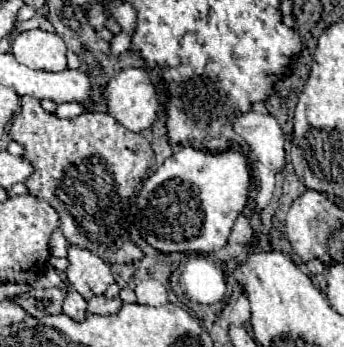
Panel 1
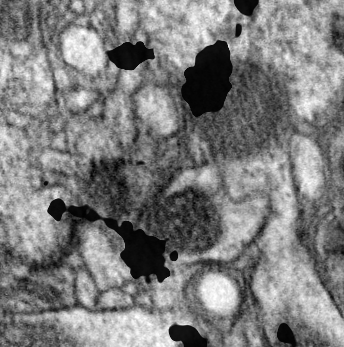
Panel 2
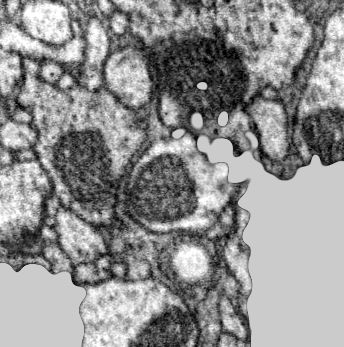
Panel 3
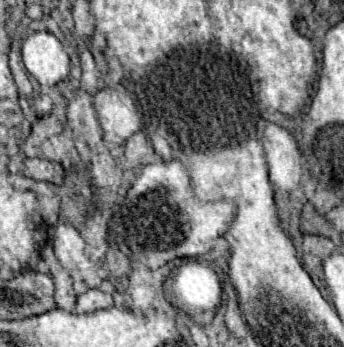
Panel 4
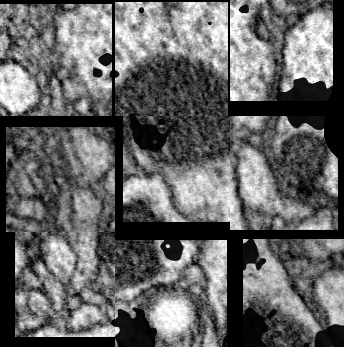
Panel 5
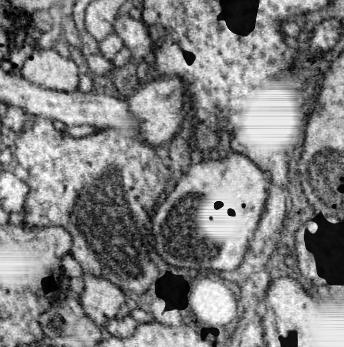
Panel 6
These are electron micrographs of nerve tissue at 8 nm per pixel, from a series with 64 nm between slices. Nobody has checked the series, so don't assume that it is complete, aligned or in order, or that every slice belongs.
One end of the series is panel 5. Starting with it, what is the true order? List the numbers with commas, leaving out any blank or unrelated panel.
5, 4, 2, 3, 1, 6

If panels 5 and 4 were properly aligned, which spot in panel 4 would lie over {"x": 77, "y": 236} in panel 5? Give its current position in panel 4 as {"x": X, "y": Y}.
{"x": 85, "y": 222}

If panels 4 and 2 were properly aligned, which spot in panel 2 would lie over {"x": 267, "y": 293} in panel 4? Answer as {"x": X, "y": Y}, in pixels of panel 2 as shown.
{"x": 287, "y": 306}

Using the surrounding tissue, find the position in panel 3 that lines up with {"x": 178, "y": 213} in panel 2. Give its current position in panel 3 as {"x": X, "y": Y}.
{"x": 148, "y": 184}

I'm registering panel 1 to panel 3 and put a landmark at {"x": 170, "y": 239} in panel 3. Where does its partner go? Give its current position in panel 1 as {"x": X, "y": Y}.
{"x": 176, "y": 263}

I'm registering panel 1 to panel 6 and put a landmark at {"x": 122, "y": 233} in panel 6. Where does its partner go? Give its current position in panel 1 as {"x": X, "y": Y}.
{"x": 111, "y": 213}

